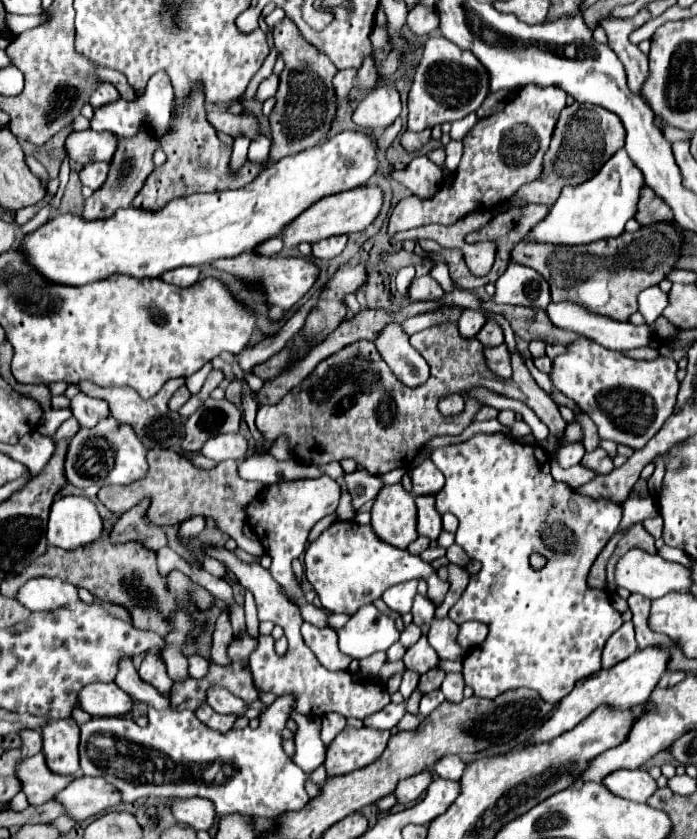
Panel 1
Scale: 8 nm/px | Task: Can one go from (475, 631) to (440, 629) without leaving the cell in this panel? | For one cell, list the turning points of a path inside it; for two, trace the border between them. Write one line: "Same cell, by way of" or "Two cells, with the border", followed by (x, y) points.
Two cells, with the border (459, 625), (458, 641), (459, 644), (466, 651)

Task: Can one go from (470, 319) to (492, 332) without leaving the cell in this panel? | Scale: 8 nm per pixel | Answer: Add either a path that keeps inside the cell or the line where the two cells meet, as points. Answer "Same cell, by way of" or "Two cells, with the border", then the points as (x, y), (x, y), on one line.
Two cells, with the border (475, 337), (479, 333), (479, 330), (483, 329), (483, 326), (487, 323), (488, 320)

